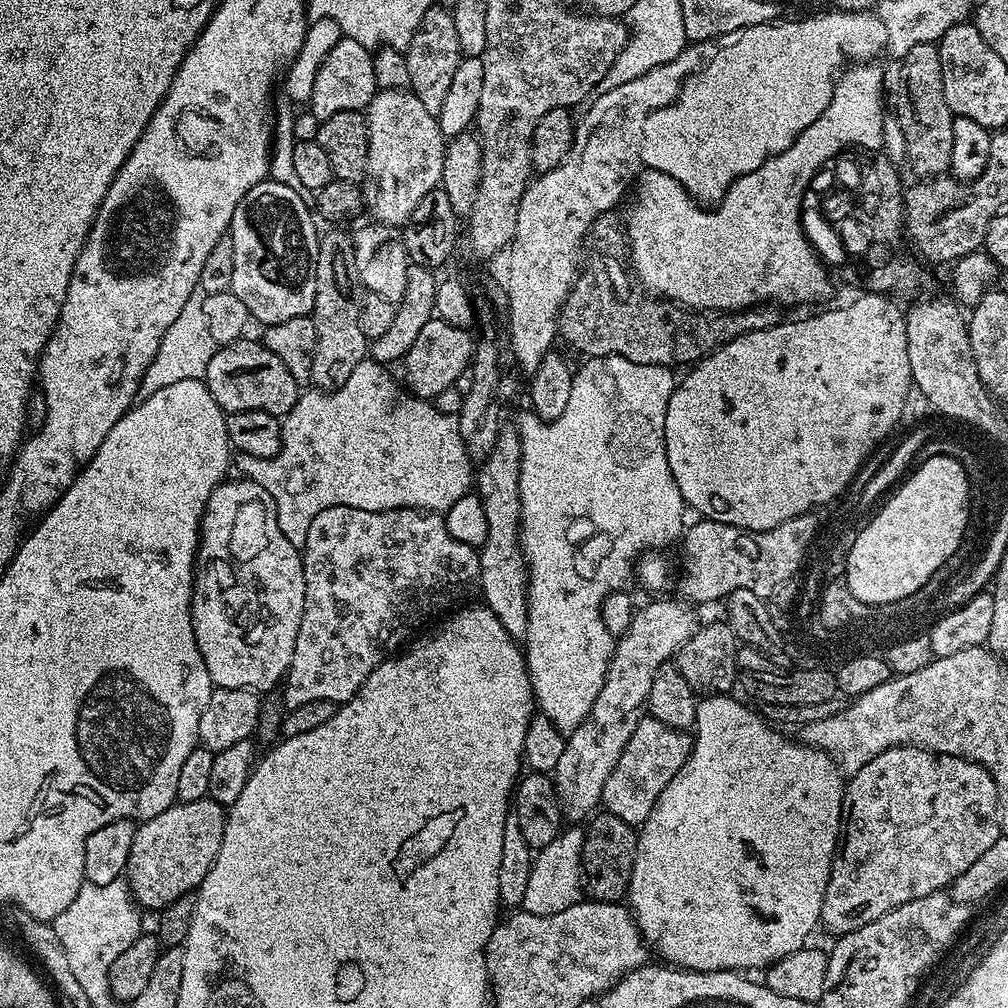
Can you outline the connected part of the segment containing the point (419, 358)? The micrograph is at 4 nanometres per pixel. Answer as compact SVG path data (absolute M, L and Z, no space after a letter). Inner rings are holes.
M433 318L422 326L414 346L405 354L402 367L408 371L408 388L413 397L421 400L437 398L444 390L453 387L460 375L469 371L472 363L474 336L468 328L459 328L439 318Z

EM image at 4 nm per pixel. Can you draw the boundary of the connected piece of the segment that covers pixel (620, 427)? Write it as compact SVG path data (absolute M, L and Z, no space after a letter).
M593 356L583 361L581 368L575 369L570 390L570 402L566 402L566 410L558 414L558 418L547 421L537 416L535 411L528 413L520 420L518 435L520 438L520 548L524 551L524 562L528 565L528 634L526 637L526 659L528 661L528 677L532 680L534 704L543 715L563 734L573 730L590 714L590 706L594 706L594 698L598 698L598 690L602 690L602 682L606 678L606 670L610 666L614 637L603 624L601 608L605 598L612 592L619 592L625 587L628 579L633 579L634 565L649 550L660 550L670 540L679 541L685 531L684 512L686 505L682 498L682 490L678 490L678 482L674 482L674 474L670 474L670 462L666 462L666 446L664 445L664 427L666 426L666 406L670 402L670 394L675 390L678 380L673 369L662 366L646 366L638 362L630 362L621 356Z

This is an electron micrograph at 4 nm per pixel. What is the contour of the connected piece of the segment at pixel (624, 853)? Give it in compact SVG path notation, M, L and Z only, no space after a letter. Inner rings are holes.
M606 810L597 811L586 826L588 828L583 829L584 845L580 855L583 887L593 900L623 901L634 870L637 829Z

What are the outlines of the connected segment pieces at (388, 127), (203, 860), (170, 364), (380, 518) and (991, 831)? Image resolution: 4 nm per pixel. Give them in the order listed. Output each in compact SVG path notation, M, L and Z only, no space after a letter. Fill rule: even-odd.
M382 88L370 101L366 109L368 118L368 167L367 175L376 179L380 187L380 201L373 206L372 212L377 221L385 226L403 226L407 224L414 206L426 198L436 188L441 187L442 162L446 138L440 133L440 121L418 102L410 90L399 88Z
M207 798L185 804L177 802L166 810L162 810L162 814L143 821L134 834L134 846L130 846L126 873L128 889L132 891L132 899L136 901L137 905L144 910L147 908L163 910L178 898L195 893L199 889L200 883L206 878L210 866L214 866L214 862L218 858L225 823L225 805Z
M193 294L186 302L182 314L174 318L174 326L166 330L162 338L162 346L158 346L158 354L154 354L154 362L150 362L150 366L140 380L141 397L154 394L154 390L162 390L174 382L203 380L206 366L210 366L210 358L214 358L218 347L214 338L210 338L210 330L206 326L206 314L202 314L203 301L203 295Z
M330 506L326 510L322 510L322 514L318 514L314 518L314 522L310 522L310 530L306 534L306 542L302 549L302 555L304 557L306 598L304 599L302 622L300 623L298 638L294 646L294 658L290 662L288 675L282 684L282 689L284 688L283 707L285 709L297 708L306 702L330 702L331 704L339 706L351 700L352 697L356 695L357 690L364 685L366 678L370 678L372 671L374 671L383 660L389 659L389 657L413 635L411 632L414 631L419 624L426 623L431 616L437 615L436 617L439 617L441 614L447 613L449 609L453 607L451 604L454 603L471 584L473 587L480 579L479 551L477 551L473 545L467 544L466 542L458 542L458 538L454 538L450 534L443 515L419 508L358 510L354 506Z
M910 746L882 750L882 754L878 754L878 758L870 758L870 762L866 762L866 766L862 766L862 770L851 773L850 779L844 786L844 801L840 819L842 827L836 857L832 859L830 878L826 882L826 894L822 898L822 910L820 911L820 924L828 927L830 931L836 932L835 934L858 930L862 926L874 922L874 918L882 918L882 914L902 906L902 902L914 902L914 898L926 898L926 894L945 891L959 876L966 874L966 870L970 870L970 866L974 866L974 862L978 862L978 858L982 858L982 854L986 854L986 850L990 850L990 846L994 846L994 842L998 842L998 838L1002 835L1000 831L1002 819L1000 795L996 789L994 778L981 764L976 764L973 760L966 758Z

